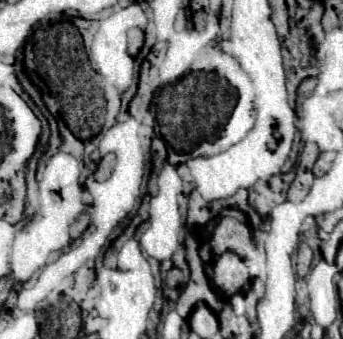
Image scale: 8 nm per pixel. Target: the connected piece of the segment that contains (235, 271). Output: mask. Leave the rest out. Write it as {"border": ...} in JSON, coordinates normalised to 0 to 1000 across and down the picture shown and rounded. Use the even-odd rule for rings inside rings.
{"border":[[[659,743],[636,755],[618,796],[624,796],[624,838],[659,879],[706,861],[706,850],[729,826],[717,773],[694,761],[682,743]]]}

